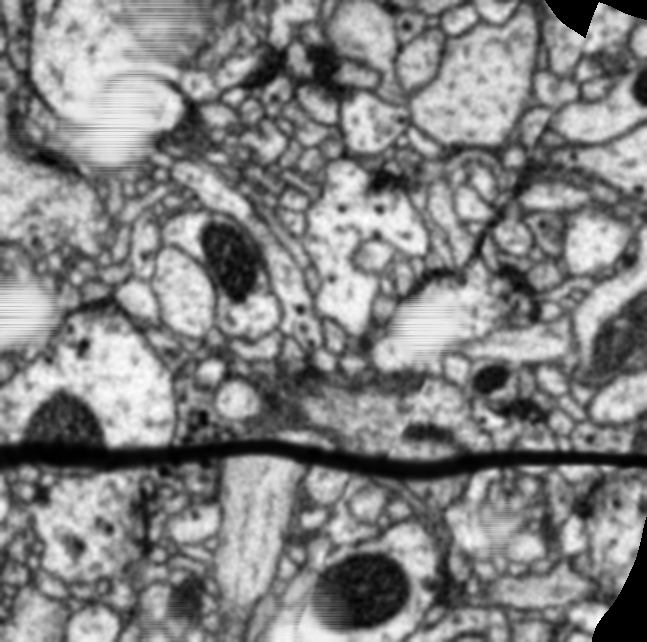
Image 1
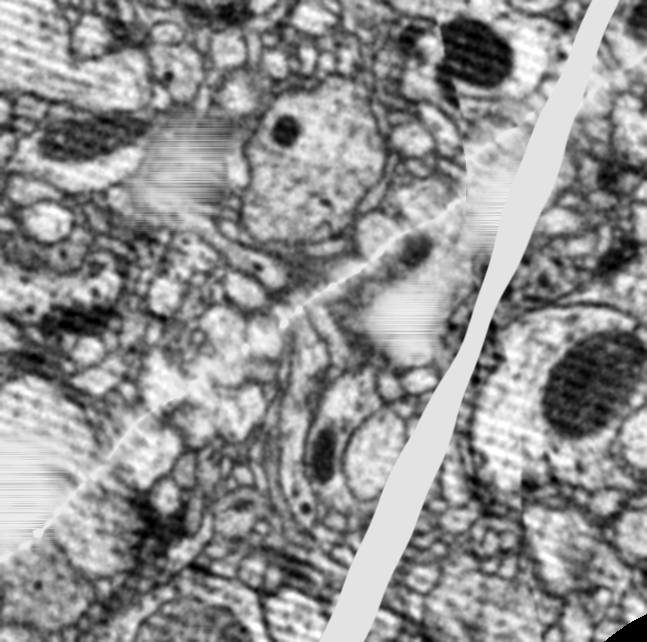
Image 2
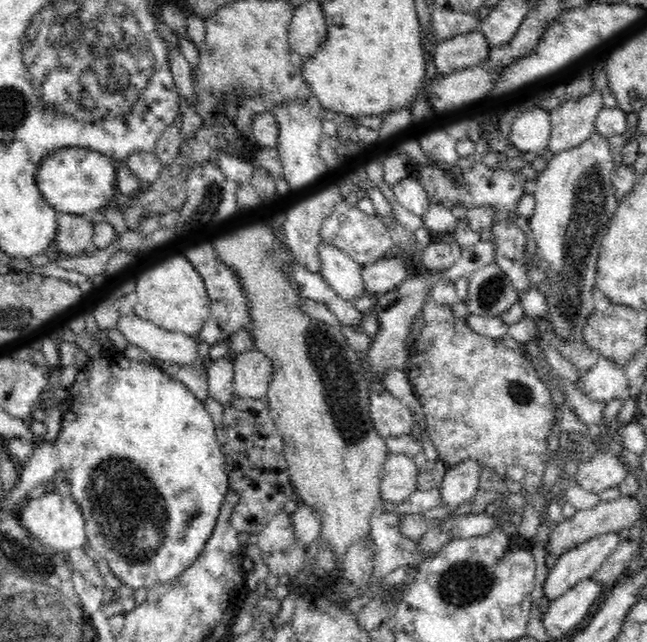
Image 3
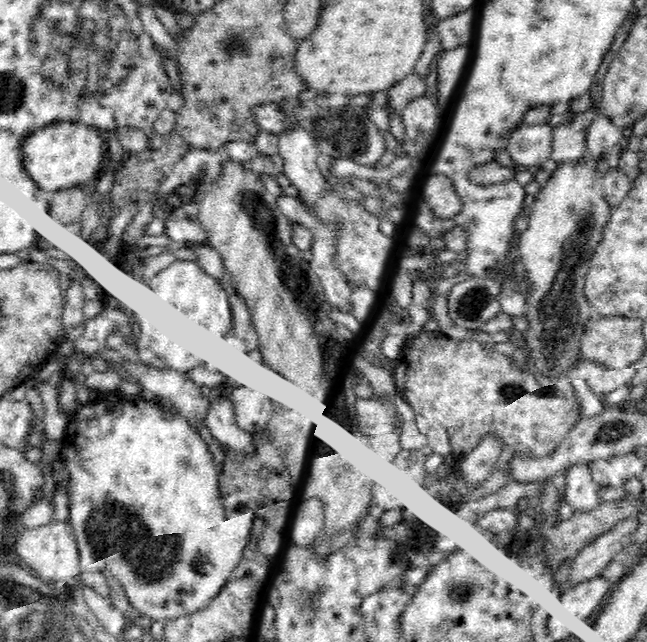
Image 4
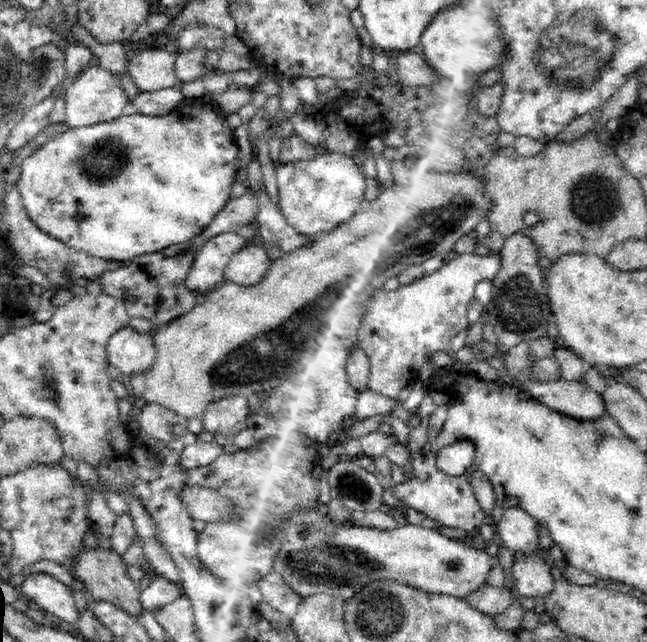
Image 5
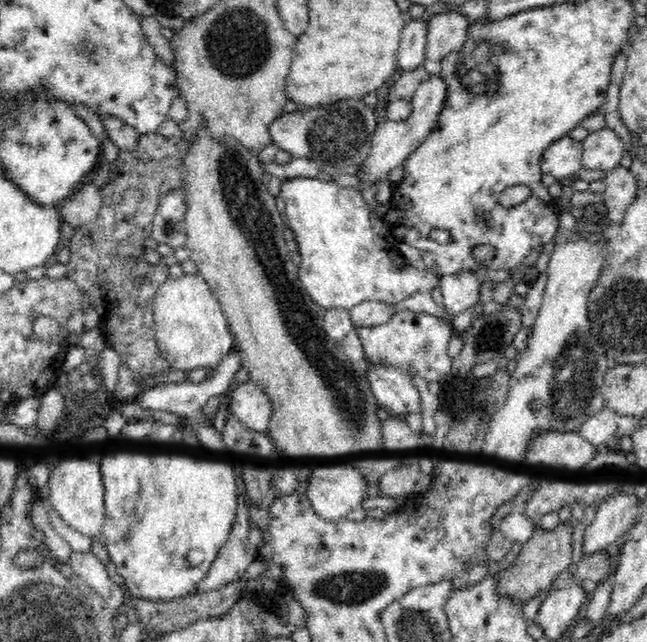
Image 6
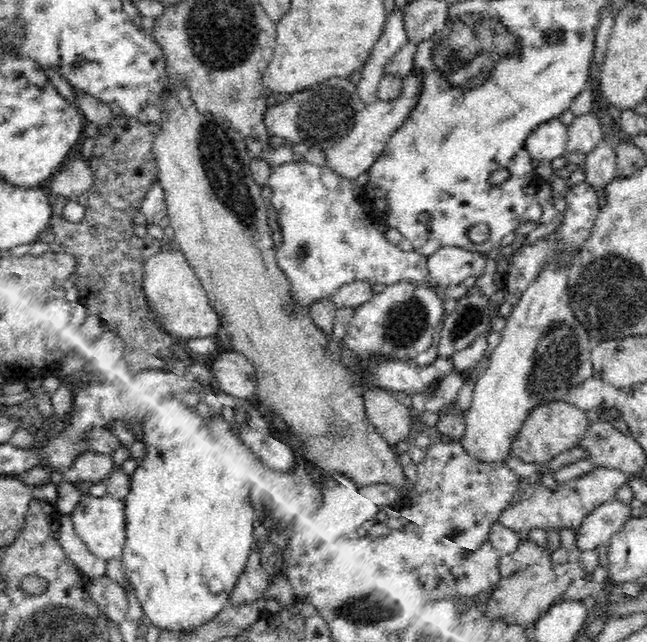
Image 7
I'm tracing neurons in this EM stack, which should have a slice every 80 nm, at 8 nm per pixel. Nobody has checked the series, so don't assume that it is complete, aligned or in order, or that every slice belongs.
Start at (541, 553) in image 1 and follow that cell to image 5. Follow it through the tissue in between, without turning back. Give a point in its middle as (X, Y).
(177, 619)

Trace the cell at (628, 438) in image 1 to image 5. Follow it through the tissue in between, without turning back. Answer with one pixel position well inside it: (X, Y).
(319, 624)

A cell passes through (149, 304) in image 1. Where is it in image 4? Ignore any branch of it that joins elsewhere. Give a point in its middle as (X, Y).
(186, 398)

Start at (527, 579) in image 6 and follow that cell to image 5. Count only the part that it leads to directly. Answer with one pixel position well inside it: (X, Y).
(105, 578)

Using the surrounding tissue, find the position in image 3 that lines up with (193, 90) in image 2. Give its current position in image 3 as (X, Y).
(587, 327)

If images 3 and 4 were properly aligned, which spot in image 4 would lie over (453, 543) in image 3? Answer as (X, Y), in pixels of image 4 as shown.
(451, 550)

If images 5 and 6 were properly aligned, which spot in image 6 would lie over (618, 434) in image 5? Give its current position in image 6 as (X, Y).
(472, 50)

